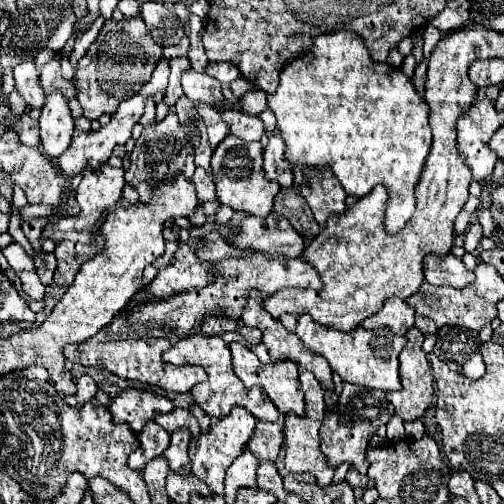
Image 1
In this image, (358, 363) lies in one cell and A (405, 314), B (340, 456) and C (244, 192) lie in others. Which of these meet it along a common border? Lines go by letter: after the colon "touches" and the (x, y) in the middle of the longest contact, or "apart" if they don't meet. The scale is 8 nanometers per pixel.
A: touches (383, 327)
B: touches (373, 388)
C: apart

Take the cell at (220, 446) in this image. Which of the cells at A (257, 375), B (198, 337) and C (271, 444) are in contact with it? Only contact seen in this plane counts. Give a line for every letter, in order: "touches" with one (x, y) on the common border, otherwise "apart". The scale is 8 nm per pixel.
A: apart
B: touches (241, 406)
C: touches (252, 434)

